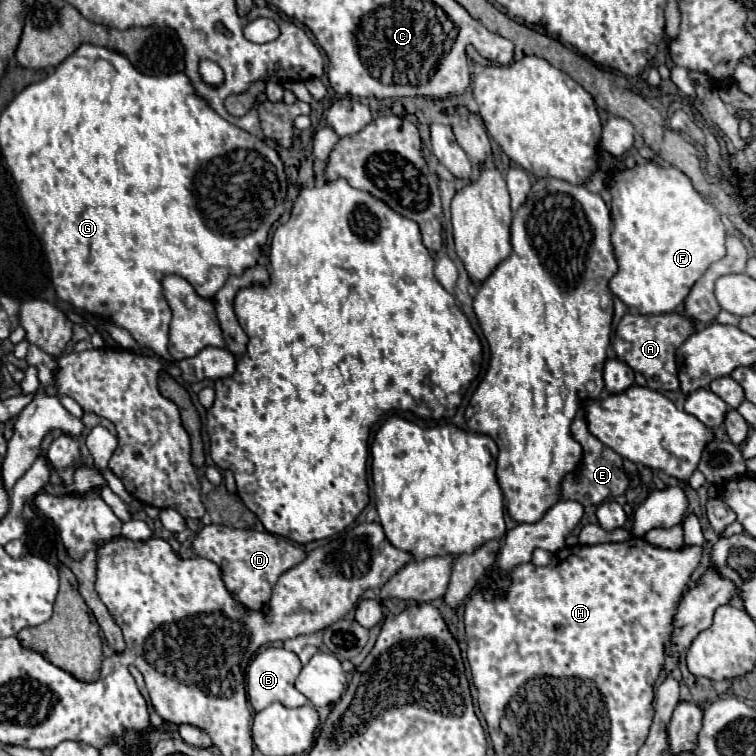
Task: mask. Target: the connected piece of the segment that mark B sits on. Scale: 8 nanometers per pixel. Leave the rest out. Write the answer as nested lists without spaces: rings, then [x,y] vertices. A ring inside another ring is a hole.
[[[268,646],[268,648],[260,650],[248,668],[248,700],[250,700],[252,708],[258,712],[258,710],[264,710],[266,706],[270,706],[272,702],[280,702],[288,708],[300,708],[304,704],[308,704],[306,696],[302,696],[294,688],[294,680],[300,674],[300,670],[302,670],[302,662],[298,660],[298,656],[294,652],[288,652],[280,646]]]

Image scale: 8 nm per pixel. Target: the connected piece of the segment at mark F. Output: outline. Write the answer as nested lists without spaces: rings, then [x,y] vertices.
[[[638,162],[634,168],[630,170],[622,170],[622,172],[616,172],[616,174],[610,174],[610,180],[608,180],[608,188],[610,188],[610,194],[612,194],[612,202],[610,202],[610,212],[612,212],[612,246],[616,250],[616,258],[618,258],[618,274],[610,280],[610,290],[628,306],[628,308],[638,308],[642,314],[666,314],[666,312],[674,312],[682,302],[684,298],[688,296],[690,288],[694,286],[694,282],[702,276],[702,272],[706,272],[706,268],[714,262],[714,260],[722,260],[722,256],[726,256],[726,226],[722,224],[722,218],[720,218],[720,212],[692,186],[690,178],[674,168],[674,166],[658,166],[654,162]]]

